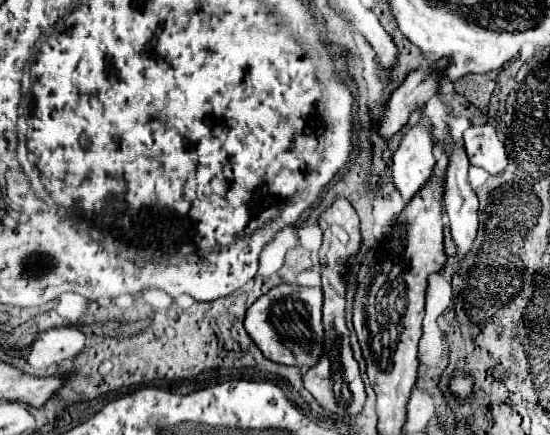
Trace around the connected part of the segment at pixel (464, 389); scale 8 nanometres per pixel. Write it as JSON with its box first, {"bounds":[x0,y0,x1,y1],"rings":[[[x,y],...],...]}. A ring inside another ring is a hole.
{"bounds":[451,373,473,395],"rings":[[[455,373],[451,379],[451,391],[457,395],[469,395],[473,387],[473,379],[465,373]]]}

